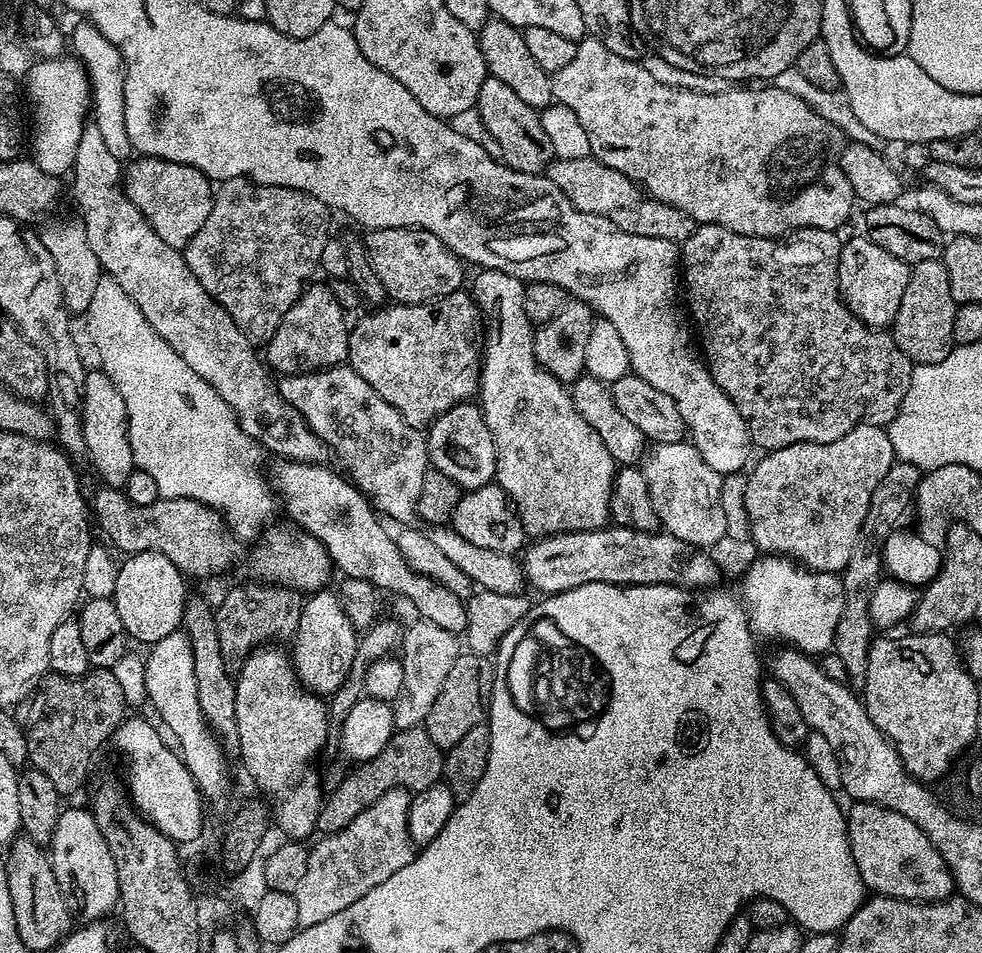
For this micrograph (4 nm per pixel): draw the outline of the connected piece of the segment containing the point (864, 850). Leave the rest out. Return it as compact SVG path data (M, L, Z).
M856 802L851 807L846 812L848 841L865 889L882 896L914 900L921 904L947 900L953 895L952 871L930 838L926 838L913 820L902 818L902 814L877 804Z

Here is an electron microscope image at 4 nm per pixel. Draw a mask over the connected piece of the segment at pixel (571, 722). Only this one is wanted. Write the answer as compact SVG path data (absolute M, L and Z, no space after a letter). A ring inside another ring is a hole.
M559 622L558 628L550 630L544 644L538 642L538 652L544 654L542 668L536 674L538 678L531 682L528 712L520 712L520 716L532 720L540 732L548 732L556 740L588 740L596 736L600 720L612 712L612 699L616 697L616 680L612 680L608 664L588 644L572 640Z

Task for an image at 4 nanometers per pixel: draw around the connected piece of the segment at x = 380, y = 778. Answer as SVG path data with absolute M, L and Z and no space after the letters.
M424 727L401 728L393 733L377 757L357 763L352 769L353 772L333 792L327 793L320 806L317 833L337 832L350 826L358 814L362 814L368 806L374 806L374 802L378 802L378 798L390 790L402 788L409 794L415 794L426 790L426 786L437 783L444 774L444 752L434 746L434 741Z

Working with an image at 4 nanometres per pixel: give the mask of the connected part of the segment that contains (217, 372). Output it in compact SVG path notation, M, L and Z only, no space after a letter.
M95 121L84 125L71 175L74 200L84 220L82 227L101 269L129 294L155 332L234 410L240 429L253 443L278 458L327 463L329 448L309 428L300 412L282 397L265 361L261 355L259 358L257 347L202 286L186 265L183 253L163 242L125 195L121 188L121 161L107 149Z

